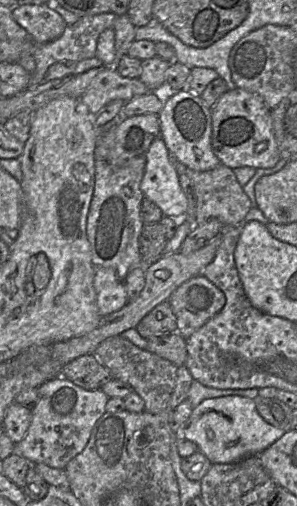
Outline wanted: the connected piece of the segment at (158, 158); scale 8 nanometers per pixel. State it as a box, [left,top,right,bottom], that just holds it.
[140,136,187,219]

